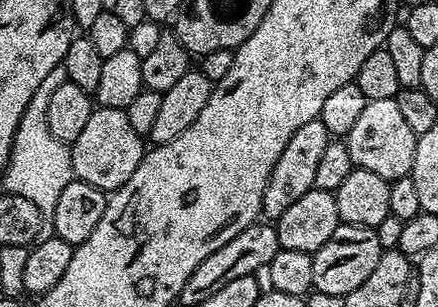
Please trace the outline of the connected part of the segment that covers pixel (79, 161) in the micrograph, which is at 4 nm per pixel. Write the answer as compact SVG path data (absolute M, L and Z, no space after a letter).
M95 106L80 137L69 144L74 178L107 193L119 191L136 173L136 165L140 165L144 154L142 143L144 136L132 129L132 121L128 121L123 108Z

